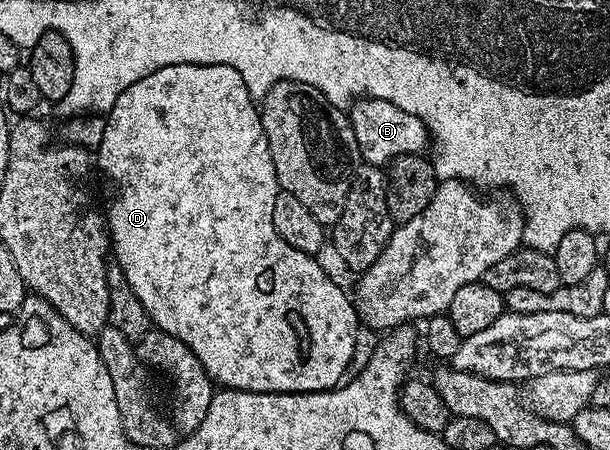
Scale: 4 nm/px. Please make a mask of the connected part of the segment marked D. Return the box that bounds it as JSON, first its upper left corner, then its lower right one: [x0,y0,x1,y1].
[98,62,356,394]

